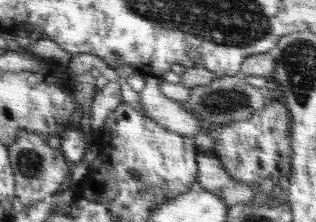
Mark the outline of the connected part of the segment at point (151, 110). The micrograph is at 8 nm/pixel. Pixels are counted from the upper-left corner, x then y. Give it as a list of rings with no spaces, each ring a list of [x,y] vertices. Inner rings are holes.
[[[148,75],[145,87],[138,93],[146,112],[144,117],[180,135],[192,137],[206,131],[207,125],[200,118],[182,108],[179,101],[170,99],[160,92],[158,85],[162,80],[162,77]]]

